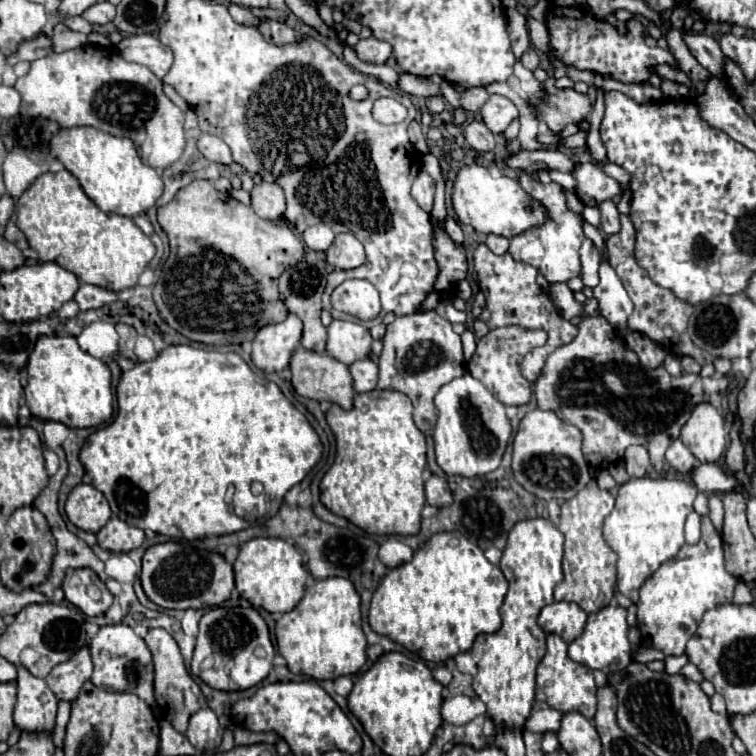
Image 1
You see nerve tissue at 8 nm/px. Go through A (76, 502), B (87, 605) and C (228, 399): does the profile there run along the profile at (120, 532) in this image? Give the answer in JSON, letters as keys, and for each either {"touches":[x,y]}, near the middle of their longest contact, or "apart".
{"A":{"touches":[104,524]},"B":"apart","C":{"touches":[129,524]}}

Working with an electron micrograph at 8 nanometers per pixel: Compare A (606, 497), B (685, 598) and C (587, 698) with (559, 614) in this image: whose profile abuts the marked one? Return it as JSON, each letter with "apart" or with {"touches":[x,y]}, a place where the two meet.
{"A":{"touches":[579,606]},"B":"apart","C":{"touches":[560,637]}}

